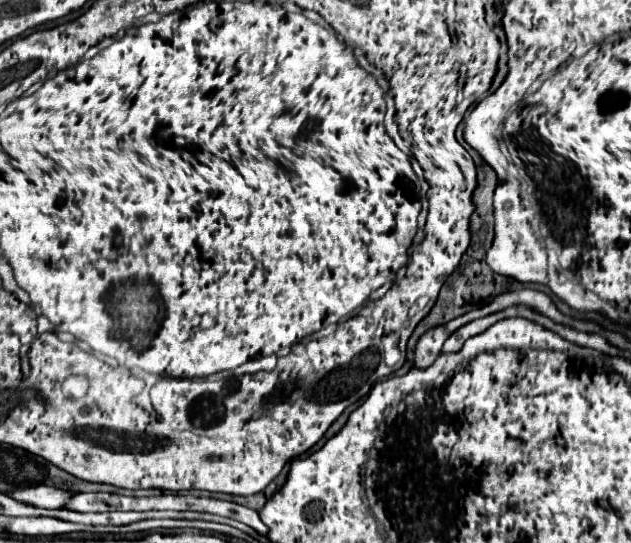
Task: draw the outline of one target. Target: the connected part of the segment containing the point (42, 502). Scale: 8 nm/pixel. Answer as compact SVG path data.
M36 486L36 488L24 488L12 492L12 498L26 502L26 504L36 504L40 508L64 508L76 492L72 490L60 490L54 486Z

